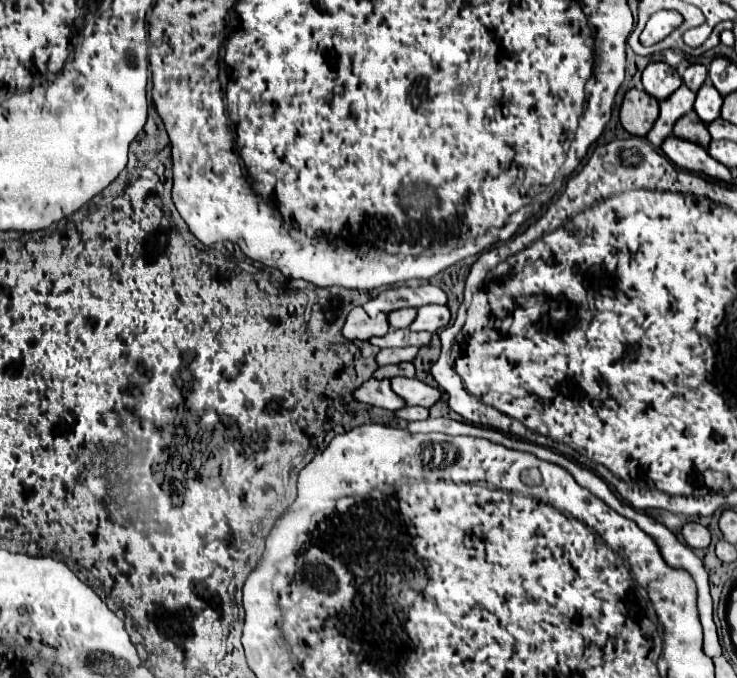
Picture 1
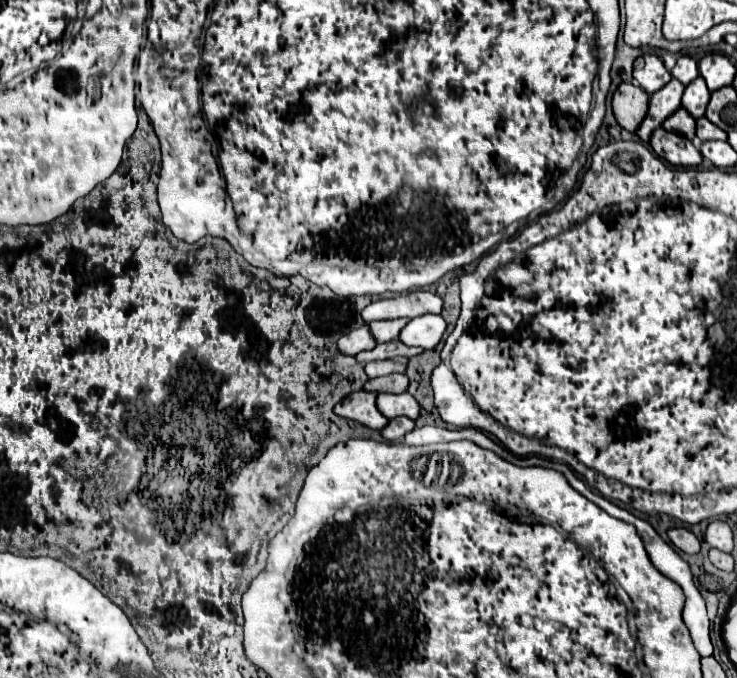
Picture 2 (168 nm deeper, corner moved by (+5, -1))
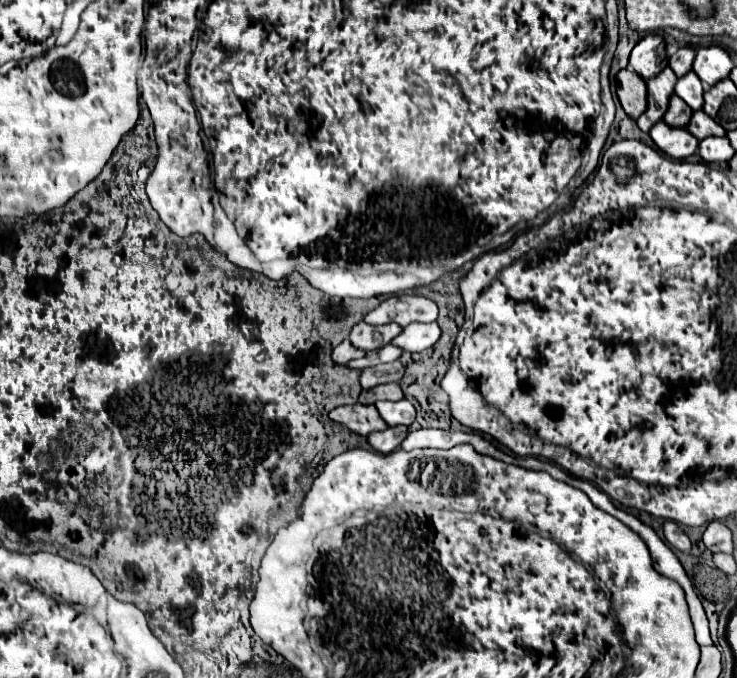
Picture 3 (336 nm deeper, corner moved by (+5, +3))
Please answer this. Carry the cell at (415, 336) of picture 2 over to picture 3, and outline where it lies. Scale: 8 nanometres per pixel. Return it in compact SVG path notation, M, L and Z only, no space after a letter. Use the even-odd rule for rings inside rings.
M414 322L414 324L406 326L394 338L392 344L402 348L404 352L422 352L426 348L432 348L434 342L438 342L438 336L440 336L440 328L436 322L430 322L430 324Z

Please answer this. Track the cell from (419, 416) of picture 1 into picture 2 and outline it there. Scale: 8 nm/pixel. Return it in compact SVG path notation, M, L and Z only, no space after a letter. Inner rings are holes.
M398 416L398 418L390 420L390 422L382 428L382 436L384 436L388 442L398 442L398 440L402 440L404 434L410 432L414 426L416 426L414 420L406 418L406 416Z

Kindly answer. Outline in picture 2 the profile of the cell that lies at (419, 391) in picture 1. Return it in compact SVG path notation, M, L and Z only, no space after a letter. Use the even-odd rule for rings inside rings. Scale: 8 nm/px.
M402 392L402 394L378 394L378 410L382 410L382 414L386 418L396 418L396 416L408 416L412 420L418 418L420 414L420 404L416 398L412 398L410 392Z

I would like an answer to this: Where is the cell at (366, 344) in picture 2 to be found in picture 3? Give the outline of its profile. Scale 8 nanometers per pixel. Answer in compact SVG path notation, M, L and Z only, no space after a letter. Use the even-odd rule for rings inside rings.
M344 340L342 344L338 344L332 352L332 360L338 364L338 366L346 366L350 360L356 360L356 358L362 358L366 352L362 350L356 350L354 346L350 346L348 340Z

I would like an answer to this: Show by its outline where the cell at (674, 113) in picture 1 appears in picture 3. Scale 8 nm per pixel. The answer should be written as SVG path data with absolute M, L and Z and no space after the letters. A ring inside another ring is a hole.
M664 68L658 76L648 78L648 108L646 112L636 120L642 132L648 132L668 110L668 100L674 94L676 74L670 68Z

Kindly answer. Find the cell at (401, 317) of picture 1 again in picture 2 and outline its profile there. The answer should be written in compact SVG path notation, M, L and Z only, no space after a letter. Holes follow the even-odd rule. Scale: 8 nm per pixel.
M396 318L396 320L376 320L376 322L370 322L370 330L374 334L374 338L378 342L388 342L388 340L396 340L400 336L400 330L408 324L408 318Z

